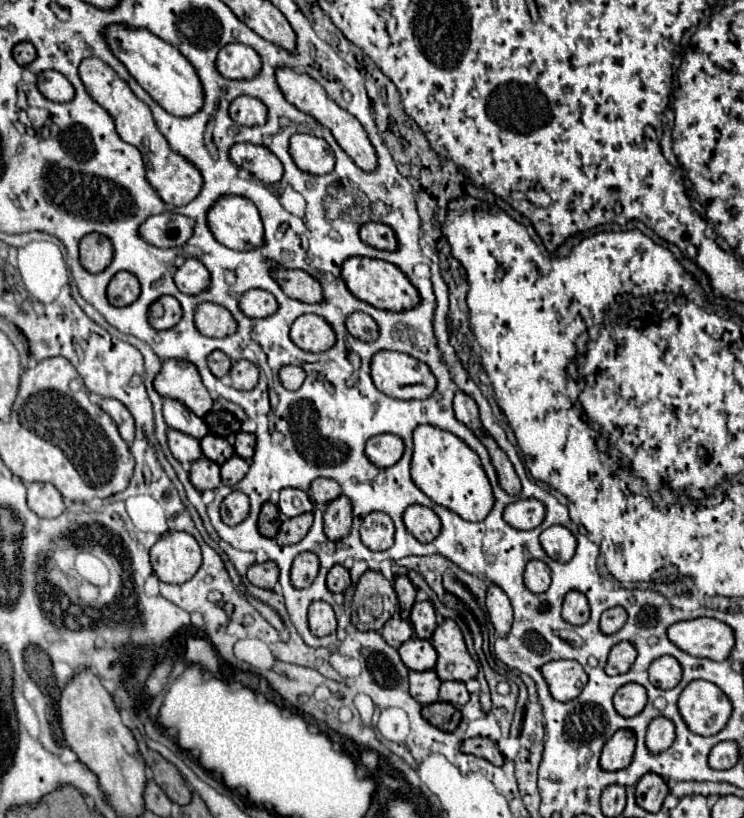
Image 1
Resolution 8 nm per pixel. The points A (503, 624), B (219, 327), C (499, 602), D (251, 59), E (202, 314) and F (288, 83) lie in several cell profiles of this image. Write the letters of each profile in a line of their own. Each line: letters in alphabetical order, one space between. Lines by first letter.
A C
B E
D
F

